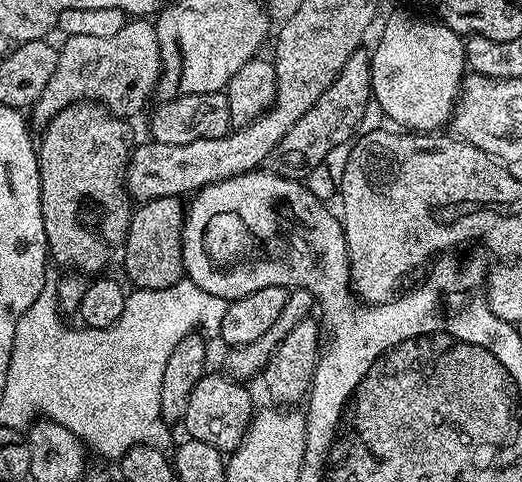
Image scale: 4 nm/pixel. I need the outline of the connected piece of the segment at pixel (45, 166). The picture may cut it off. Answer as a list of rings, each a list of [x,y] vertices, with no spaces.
[[[78,103],[64,109],[44,128],[43,133],[45,135],[42,141],[39,141],[39,148],[37,149],[37,166],[39,167],[39,183],[41,184],[41,210],[43,211],[43,223],[45,224],[45,243],[48,256],[52,260],[54,257],[61,265],[69,265],[74,261],[81,269],[101,269],[108,263],[113,249],[120,250],[124,246],[125,236],[129,230],[129,220],[132,219],[134,211],[131,198],[123,184],[127,177],[129,154],[131,152],[129,129],[125,125],[128,124],[122,118],[113,116],[112,113],[100,106],[92,103]]]

